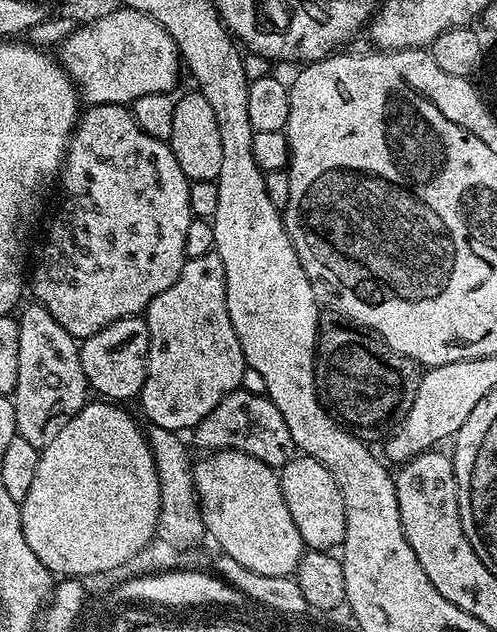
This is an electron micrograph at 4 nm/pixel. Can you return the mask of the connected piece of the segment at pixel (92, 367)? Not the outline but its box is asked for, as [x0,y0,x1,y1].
[80,315,149,402]

